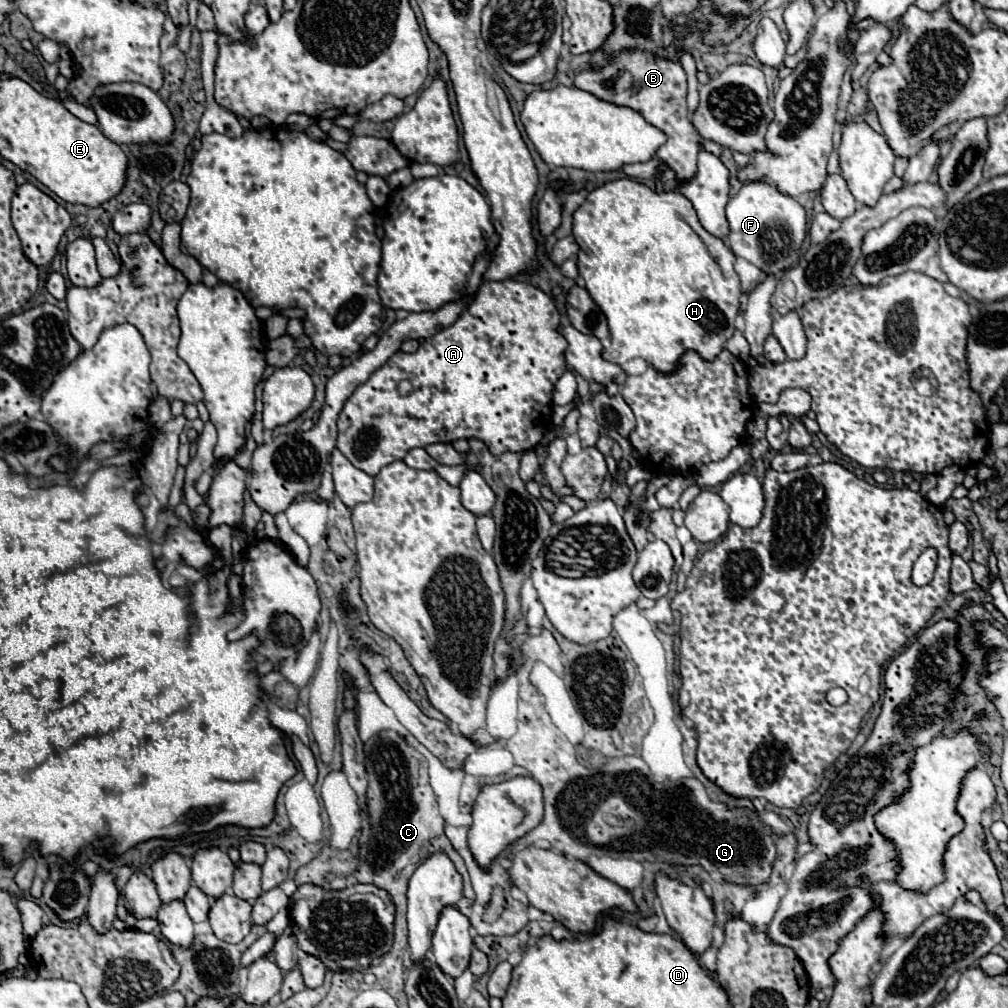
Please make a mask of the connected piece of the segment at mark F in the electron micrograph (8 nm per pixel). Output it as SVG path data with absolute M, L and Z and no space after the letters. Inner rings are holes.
M750 183L742 185L736 197L728 201L726 217L730 223L728 247L748 259L752 265L764 273L778 275L798 261L800 245L806 237L806 211L796 199L786 197L774 189L770 183ZM768 245L768 251L766 251Z

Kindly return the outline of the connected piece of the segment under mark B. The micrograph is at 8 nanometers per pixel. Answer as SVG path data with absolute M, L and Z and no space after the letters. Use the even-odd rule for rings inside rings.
M622 53L622 57L618 57L614 65L606 65L602 73L594 73L592 69L588 69L576 75L576 87L582 91L590 91L596 97L602 97L604 101L632 107L638 113L642 113L646 121L650 121L654 127L662 129L668 135L668 141L658 149L656 157L664 159L678 173L680 181L688 181L696 175L698 153L702 149L714 155L722 153L722 147L714 141L702 139L688 119L686 71L682 69L680 63L656 57L654 53ZM672 91L684 91L684 93L672 93Z

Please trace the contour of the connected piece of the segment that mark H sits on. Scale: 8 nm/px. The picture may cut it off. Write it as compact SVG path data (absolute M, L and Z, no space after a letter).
M614 179L590 191L584 205L574 211L572 233L580 245L578 271L586 281L588 293L604 311L612 335L608 353L602 353L606 361L622 365L632 357L642 357L658 371L670 373L676 369L678 357L684 351L692 349L702 359L714 359L732 337L742 297L742 287L734 271L734 253L722 239L710 235L698 223L698 217L686 219L686 223L680 213L690 209L692 203L682 193L658 193L636 179Z

